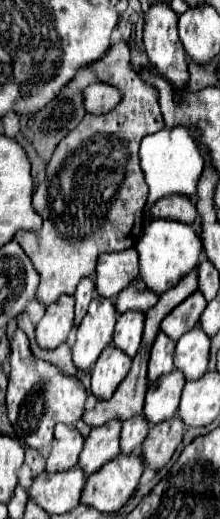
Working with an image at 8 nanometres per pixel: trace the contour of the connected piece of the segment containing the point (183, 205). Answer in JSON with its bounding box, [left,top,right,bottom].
[152,195,196,223]

